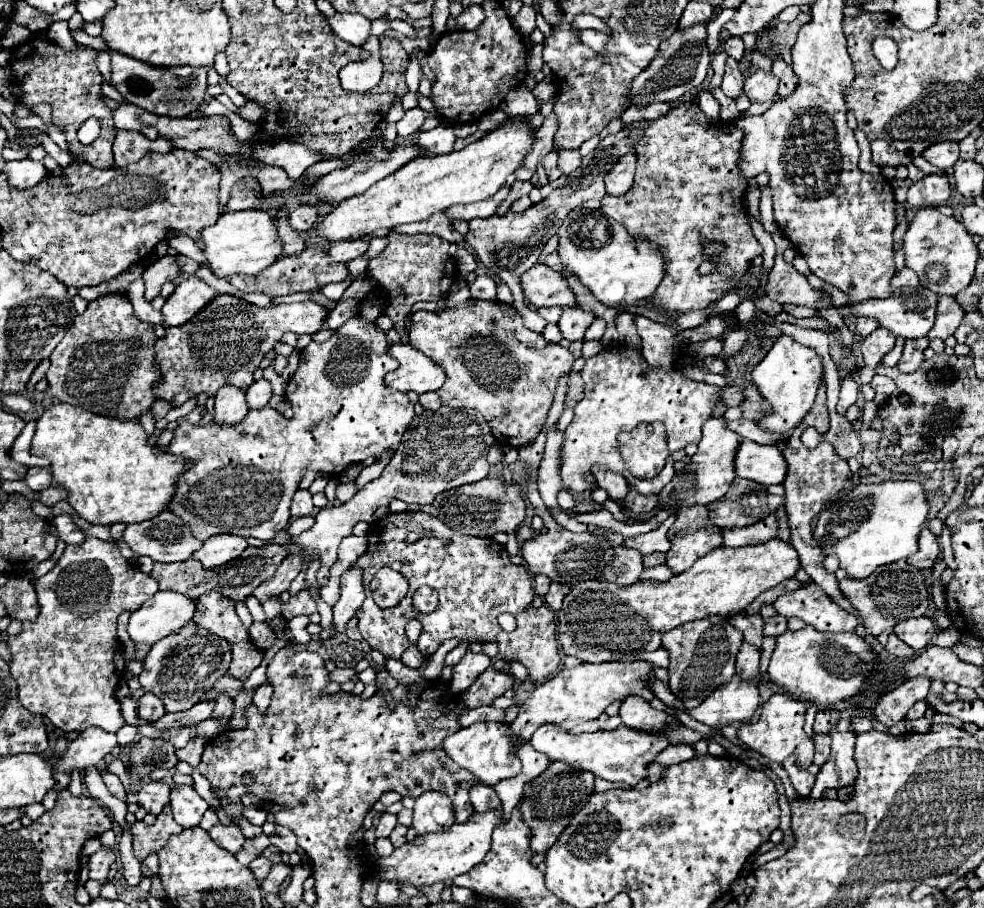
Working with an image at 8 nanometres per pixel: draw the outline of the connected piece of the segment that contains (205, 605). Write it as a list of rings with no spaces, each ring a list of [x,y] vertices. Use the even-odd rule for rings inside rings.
[[[206,592],[206,594],[202,594],[200,598],[198,598],[198,606],[196,606],[196,612],[194,612],[194,626],[196,628],[204,628],[204,630],[208,630],[210,634],[216,634],[216,636],[220,636],[220,638],[224,638],[228,644],[230,644],[230,648],[232,648],[232,662],[230,662],[230,668],[228,668],[228,676],[232,676],[232,678],[238,678],[238,680],[248,680],[248,676],[250,676],[250,672],[254,670],[254,668],[258,668],[258,664],[262,662],[262,658],[264,658],[264,652],[258,648],[258,646],[254,646],[254,642],[250,640],[250,634],[248,634],[248,630],[244,628],[244,624],[242,624],[242,620],[238,618],[238,614],[236,614],[236,610],[234,610],[234,602],[232,600],[228,600],[224,594],[220,594],[220,592]]]

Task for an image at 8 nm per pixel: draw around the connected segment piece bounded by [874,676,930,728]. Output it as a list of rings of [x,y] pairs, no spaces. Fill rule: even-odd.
[[[916,676],[916,678],[900,684],[892,692],[886,692],[876,704],[876,710],[874,710],[876,720],[882,722],[886,728],[904,720],[908,710],[912,708],[912,704],[926,698],[928,688],[930,688],[930,680],[924,676]]]

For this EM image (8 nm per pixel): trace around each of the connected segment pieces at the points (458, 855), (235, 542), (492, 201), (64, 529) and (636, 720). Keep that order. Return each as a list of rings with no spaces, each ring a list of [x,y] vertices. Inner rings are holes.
[[[516,748],[516,754],[522,762],[522,770],[518,776],[510,778],[510,780],[502,780],[494,786],[500,802],[502,802],[502,810],[500,812],[486,812],[486,814],[472,814],[468,822],[464,824],[454,824],[450,830],[442,832],[442,834],[422,834],[412,842],[406,842],[404,846],[396,848],[388,858],[378,858],[376,868],[382,880],[390,880],[396,884],[408,882],[412,886],[420,886],[420,884],[434,884],[434,882],[444,882],[444,880],[452,880],[460,874],[466,874],[470,868],[474,868],[488,852],[490,848],[490,834],[496,828],[496,824],[502,824],[512,810],[516,808],[520,794],[524,792],[524,784],[532,782],[538,774],[542,774],[550,760],[548,756],[544,756],[542,752],[536,752],[534,748]]]
[[[218,534],[204,542],[200,550],[194,552],[194,558],[202,562],[204,568],[218,568],[226,562],[238,558],[246,550],[246,540],[234,534]]]
[[[504,184],[492,198],[486,198],[482,202],[474,202],[474,204],[468,204],[468,206],[452,206],[446,210],[446,214],[452,214],[452,216],[460,216],[460,218],[488,218],[492,214],[496,214],[496,210],[500,208],[500,204],[508,198],[508,192],[510,192],[510,186]]]
[[[60,514],[54,518],[54,526],[58,528],[58,538],[62,538],[66,544],[82,544],[84,542],[84,532],[74,524],[72,516]]]
[[[636,694],[626,696],[622,700],[620,718],[630,728],[644,730],[644,732],[660,732],[662,736],[668,736],[672,744],[696,744],[698,740],[702,740],[698,732],[676,722],[670,714],[652,708],[648,700]]]

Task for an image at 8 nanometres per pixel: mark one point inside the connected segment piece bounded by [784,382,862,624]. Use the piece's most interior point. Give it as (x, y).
(815, 477)

